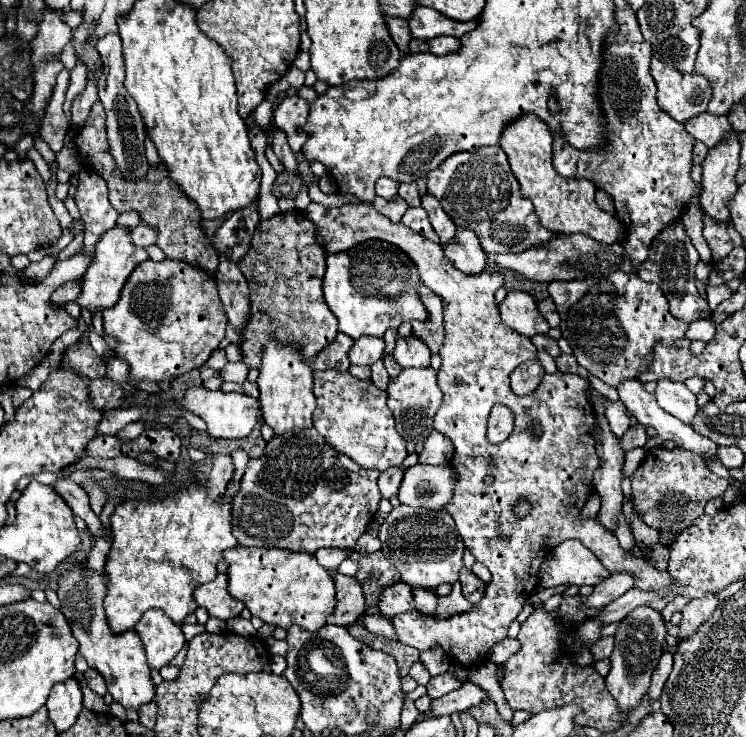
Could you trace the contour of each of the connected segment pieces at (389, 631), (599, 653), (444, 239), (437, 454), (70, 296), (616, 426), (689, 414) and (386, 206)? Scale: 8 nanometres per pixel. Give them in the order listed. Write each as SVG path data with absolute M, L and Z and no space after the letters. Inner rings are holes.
M373 614L373 616L361 616L359 618L361 620L361 624L369 630L369 632L373 632L373 634L377 634L377 636L385 636L385 638L391 638L391 640L395 640L395 630L393 630L393 624L387 620L387 618L381 618L379 614Z
M605 636L605 638L601 638L601 640L593 646L593 656L595 656L595 660L609 658L611 652L613 652L613 644L615 644L615 636Z
M429 192L425 196L421 196L421 206L427 210L429 220L431 220L433 228L435 228L435 232L441 238L441 244L447 244L455 236L455 230L457 230L457 226L453 224L453 220L445 214L445 210L441 208L441 204Z
M435 430L425 440L423 446L425 446L423 454L419 456L421 464L443 464L443 462L449 462L453 458L453 450L455 450L453 442L447 436L443 436L443 434L435 432Z
M69 280L69 282L61 284L61 286L59 286L59 288L53 292L51 300L53 300L55 304L59 304L59 306L65 306L67 302L71 302L71 300L77 300L79 292L81 292L81 286L79 286L79 282L75 282L75 280Z
M607 400L607 404L605 404L605 418L609 422L611 432L621 440L621 436L629 430L629 414L627 414L625 404Z
M659 380L657 388L655 388L655 398L657 404L673 414L675 418L679 418L681 422L689 424L693 420L693 416L697 414L697 402L695 402L695 394L683 384L683 382L673 382L673 380Z
M377 196L377 198L373 200L373 206L375 206L377 212L385 214L391 222L401 222L403 214L409 210L409 206L405 204L405 200L401 200L399 196L395 196L393 200L385 200L385 198Z

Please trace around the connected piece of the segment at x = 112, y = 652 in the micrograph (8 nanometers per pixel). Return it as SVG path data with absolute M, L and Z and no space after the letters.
M75 560L71 568L59 576L57 594L61 600L61 612L69 620L73 636L79 642L79 654L87 660L91 668L95 668L105 678L109 694L113 694L113 698L125 708L139 710L143 704L155 698L155 688L149 676L149 664L145 660L145 648L135 630L123 634L111 632L103 608L105 584L105 570L95 572L87 568L85 560Z

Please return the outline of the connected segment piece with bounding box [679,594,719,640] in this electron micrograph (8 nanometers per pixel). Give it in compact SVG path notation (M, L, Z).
M709 594L709 596L703 596L703 598L697 598L697 600L691 600L685 608L683 608L683 620L679 624L679 634L681 634L681 640L689 638L699 624L703 624L711 612L717 608L719 604L719 598L717 594Z

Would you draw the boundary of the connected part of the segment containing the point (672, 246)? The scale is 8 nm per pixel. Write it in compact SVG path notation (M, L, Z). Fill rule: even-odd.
M675 222L653 240L653 244L649 246L649 256L647 256L645 264L641 264L641 270L637 272L637 276L641 280L659 284L659 288L663 290L663 294L669 302L669 312L673 312L673 316L677 316L679 320L685 320L685 324L711 316L711 308L709 308L707 300L701 298L701 294L697 292L697 286L695 286L695 264L697 262L699 262L699 254L693 248L691 240L687 238L683 224Z

